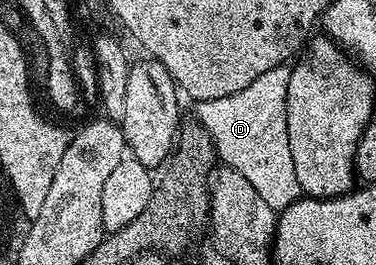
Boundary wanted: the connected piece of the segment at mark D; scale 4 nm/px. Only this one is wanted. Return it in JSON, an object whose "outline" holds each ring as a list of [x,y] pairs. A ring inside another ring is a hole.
{"outline":[[[289,65],[268,68],[268,72],[256,76],[248,88],[232,92],[232,96],[198,102],[196,106],[196,120],[208,132],[215,155],[223,158],[221,161],[225,165],[240,172],[240,176],[244,176],[244,180],[256,188],[264,204],[276,212],[289,208],[302,194],[292,168],[292,152],[288,152],[286,100],[289,75]]]}

